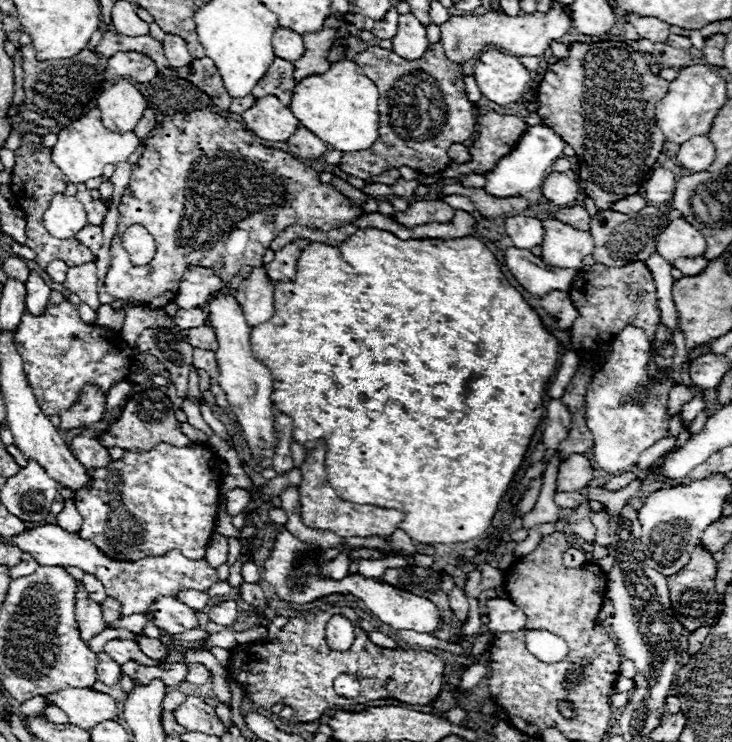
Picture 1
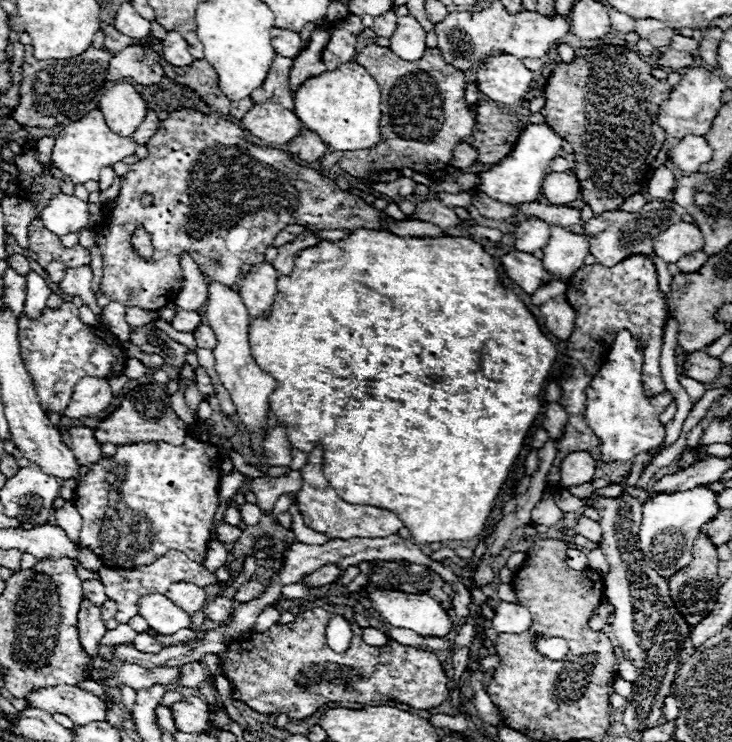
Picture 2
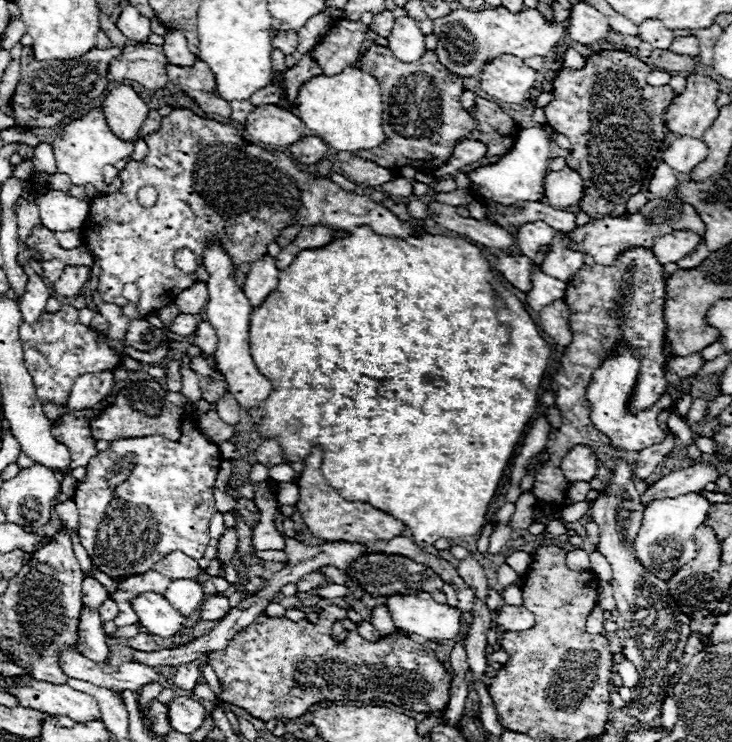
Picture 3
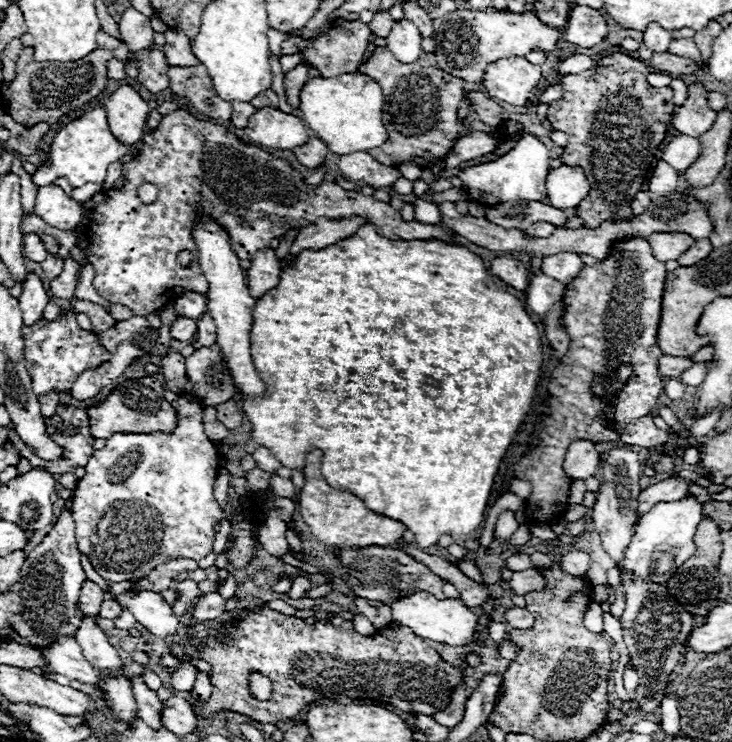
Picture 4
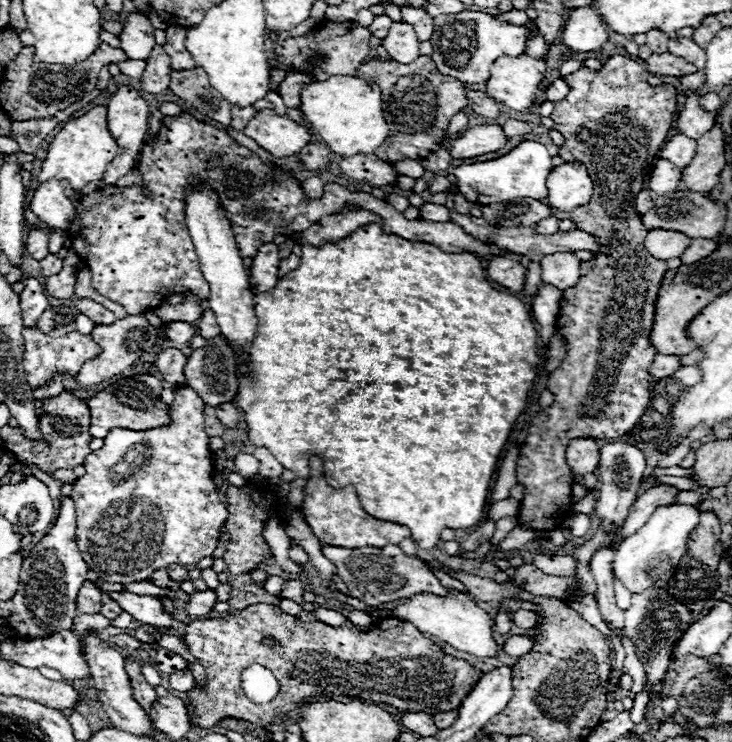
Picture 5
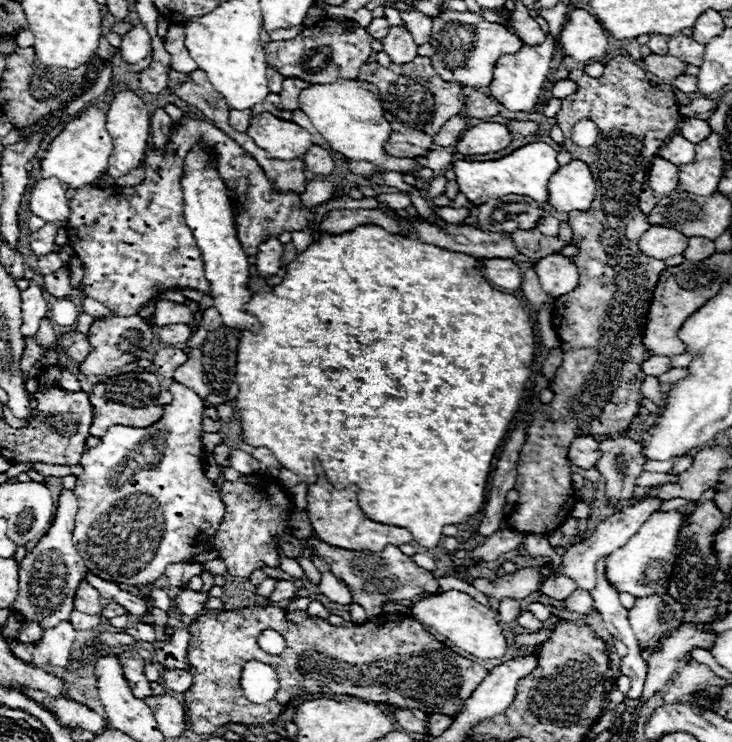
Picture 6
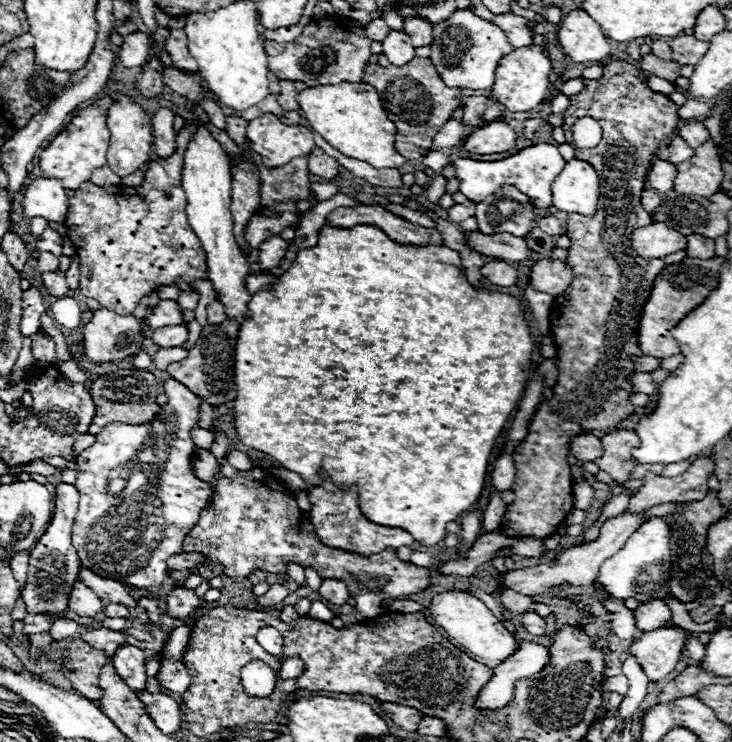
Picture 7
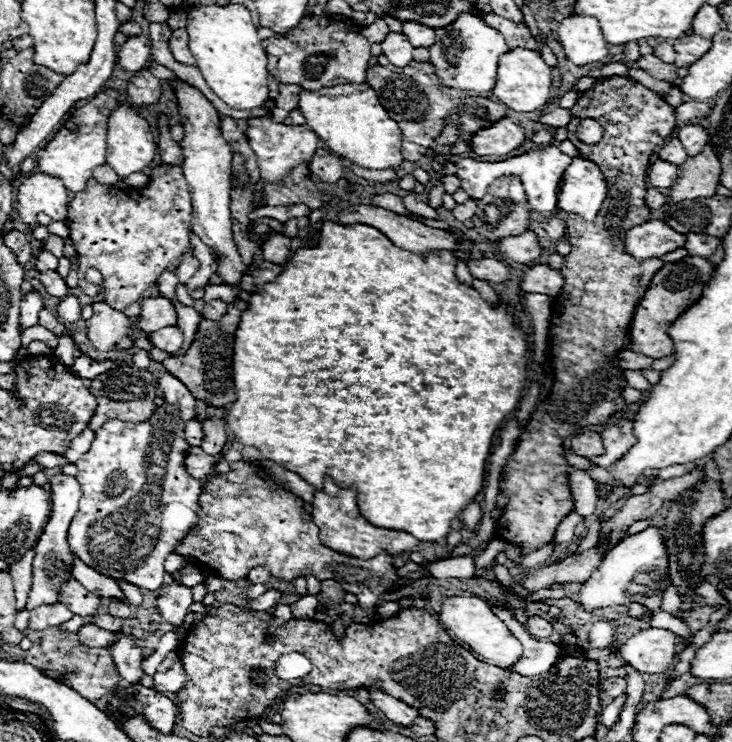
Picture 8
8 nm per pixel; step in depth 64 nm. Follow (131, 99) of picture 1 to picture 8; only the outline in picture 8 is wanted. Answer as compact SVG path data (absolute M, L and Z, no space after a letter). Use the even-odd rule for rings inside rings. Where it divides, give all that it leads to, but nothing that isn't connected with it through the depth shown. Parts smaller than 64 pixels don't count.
M118 106L114 110L114 114L108 120L108 149L106 162L112 166L112 170L122 176L128 178L134 172L144 170L146 166L150 166L150 162L156 156L156 142L154 136L150 132L148 122L138 116L130 106Z

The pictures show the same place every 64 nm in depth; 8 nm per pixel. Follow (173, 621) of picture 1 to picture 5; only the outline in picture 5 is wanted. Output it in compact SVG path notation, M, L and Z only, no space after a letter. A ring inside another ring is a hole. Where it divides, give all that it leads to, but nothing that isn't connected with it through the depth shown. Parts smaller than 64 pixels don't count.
M106 592L114 602L122 606L134 620L156 628L162 632L172 626L172 616L162 610L162 604L156 596L138 596L132 592Z

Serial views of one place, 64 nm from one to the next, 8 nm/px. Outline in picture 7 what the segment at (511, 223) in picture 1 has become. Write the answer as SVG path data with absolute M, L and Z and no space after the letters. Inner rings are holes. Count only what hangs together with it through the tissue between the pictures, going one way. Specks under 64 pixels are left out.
M546 216L546 218L540 218L538 220L538 228L550 236L560 236L566 232L566 228L562 228L562 222L554 216Z

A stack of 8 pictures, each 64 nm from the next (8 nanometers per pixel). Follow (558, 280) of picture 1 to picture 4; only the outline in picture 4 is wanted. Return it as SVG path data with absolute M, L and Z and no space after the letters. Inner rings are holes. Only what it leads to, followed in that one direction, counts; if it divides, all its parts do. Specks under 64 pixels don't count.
M494 258L490 262L490 274L516 290L526 290L528 286L528 268L516 258Z

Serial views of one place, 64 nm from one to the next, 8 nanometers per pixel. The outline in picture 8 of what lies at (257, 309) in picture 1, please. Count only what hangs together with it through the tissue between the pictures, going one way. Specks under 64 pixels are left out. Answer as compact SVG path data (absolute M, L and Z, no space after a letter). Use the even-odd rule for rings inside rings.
M274 234L264 246L262 246L262 252L264 252L264 258L274 262L274 264L280 264L288 258L290 254L290 238L284 236L284 234Z

